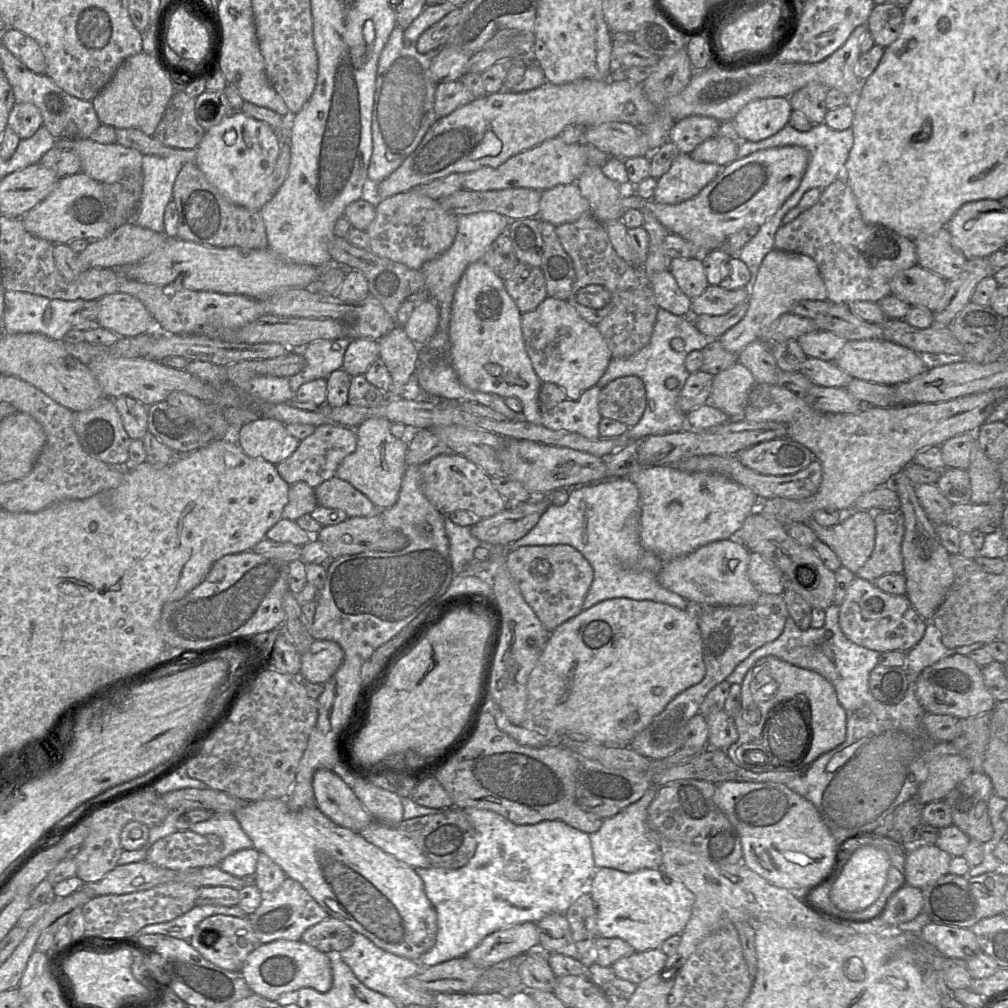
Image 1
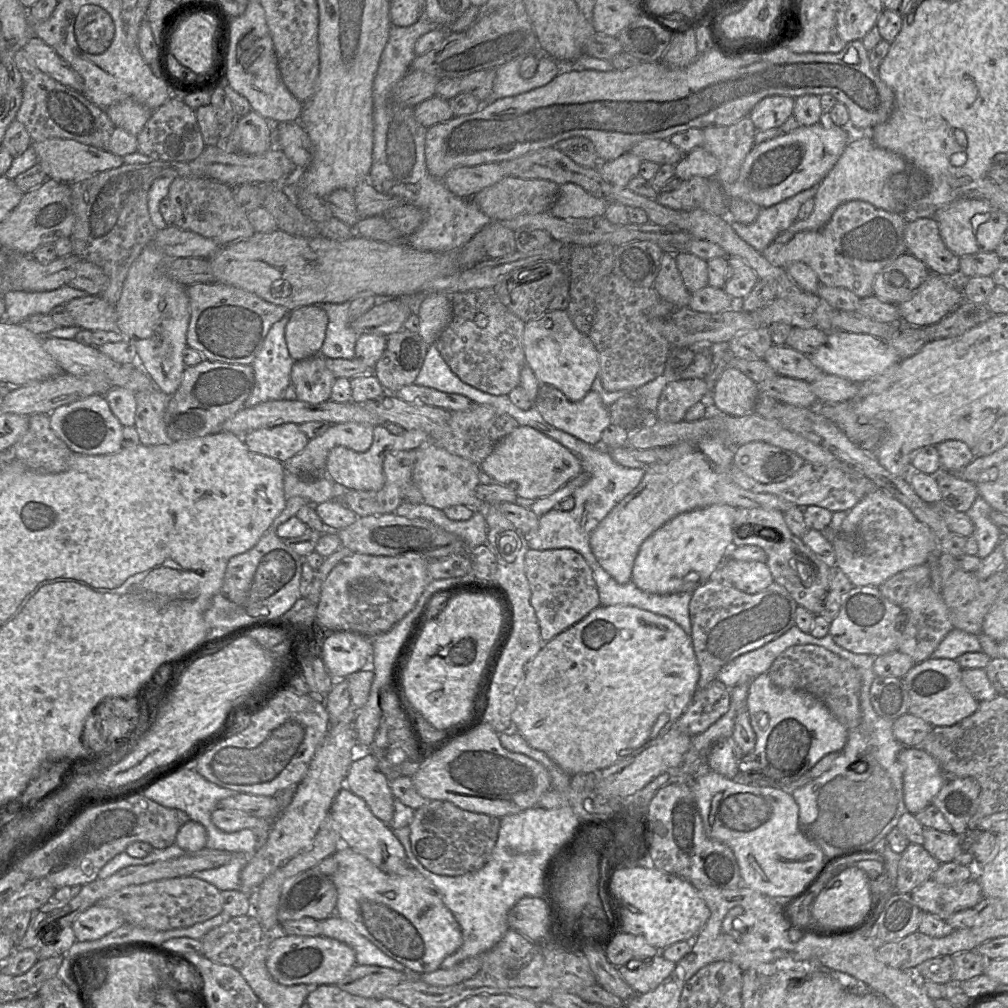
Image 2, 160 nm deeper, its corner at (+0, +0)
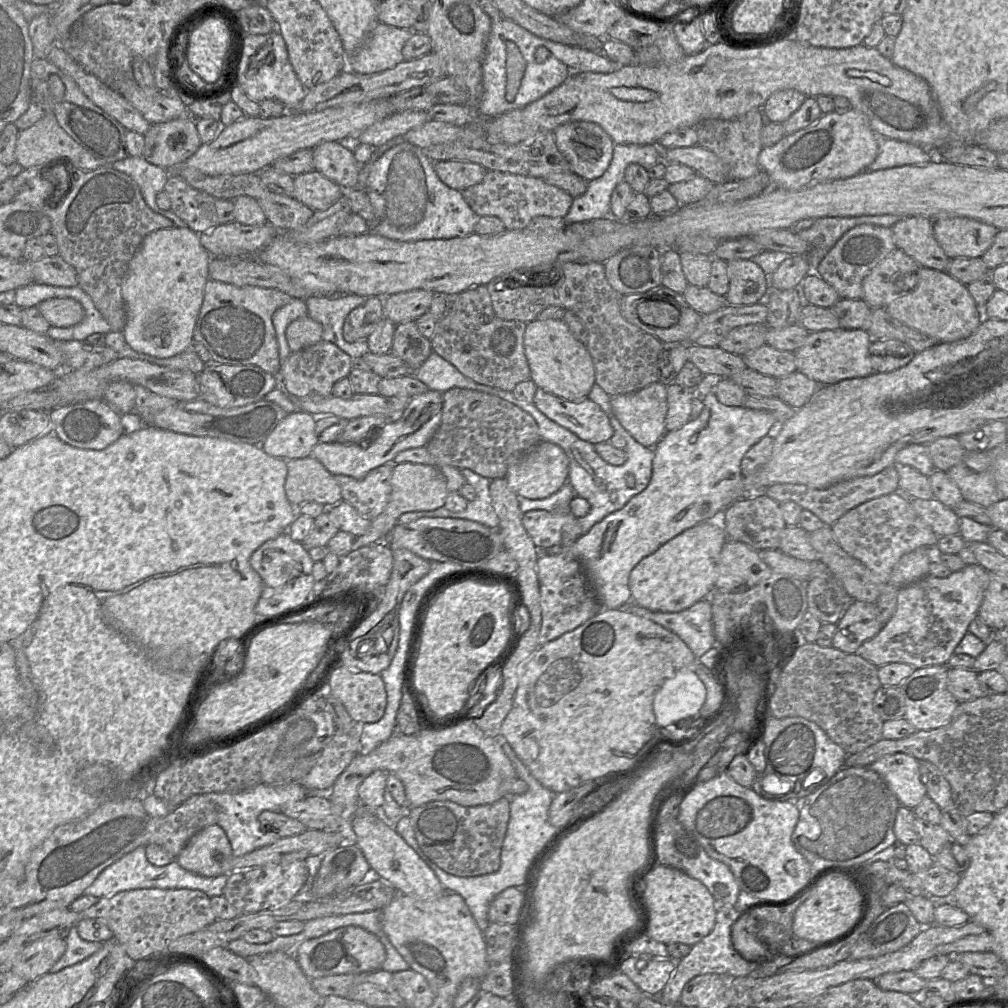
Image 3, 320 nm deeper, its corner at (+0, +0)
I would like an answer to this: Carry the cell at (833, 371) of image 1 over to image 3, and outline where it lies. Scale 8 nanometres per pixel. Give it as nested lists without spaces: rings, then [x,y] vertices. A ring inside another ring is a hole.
[[[767,344],[742,356],[747,368],[780,379],[797,371],[793,352],[778,350]]]

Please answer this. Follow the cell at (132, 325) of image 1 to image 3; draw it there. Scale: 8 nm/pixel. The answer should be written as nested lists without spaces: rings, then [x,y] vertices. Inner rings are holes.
[[[50,298],[37,305],[42,315],[56,327],[72,327],[85,316],[82,305],[73,298]]]

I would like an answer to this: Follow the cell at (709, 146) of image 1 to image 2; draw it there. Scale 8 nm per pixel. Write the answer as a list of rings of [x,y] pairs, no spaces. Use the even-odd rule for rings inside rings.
[[[699,146],[688,154],[685,154],[674,167],[675,177],[682,181],[694,176],[712,179],[716,177],[719,162],[714,155]]]

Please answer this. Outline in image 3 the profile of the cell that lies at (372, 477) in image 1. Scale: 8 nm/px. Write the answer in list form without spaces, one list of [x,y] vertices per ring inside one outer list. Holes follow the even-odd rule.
[[[429,390],[411,398],[402,415],[389,419],[377,429],[375,436],[372,437],[369,434],[360,444],[336,441],[317,443],[312,448],[311,455],[320,461],[332,475],[346,475],[362,479],[371,470],[394,461],[394,457],[399,452],[426,446],[441,423],[442,403],[443,393]]]

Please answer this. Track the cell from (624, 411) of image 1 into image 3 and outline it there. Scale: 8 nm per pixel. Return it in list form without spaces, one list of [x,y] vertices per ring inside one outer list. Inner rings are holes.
[[[604,263],[543,264],[500,275],[486,287],[494,313],[502,320],[529,323],[551,306],[575,313],[587,330],[586,348],[594,364],[595,383],[610,397],[635,392],[659,382],[658,357],[662,342],[622,316],[623,295],[608,283]]]

